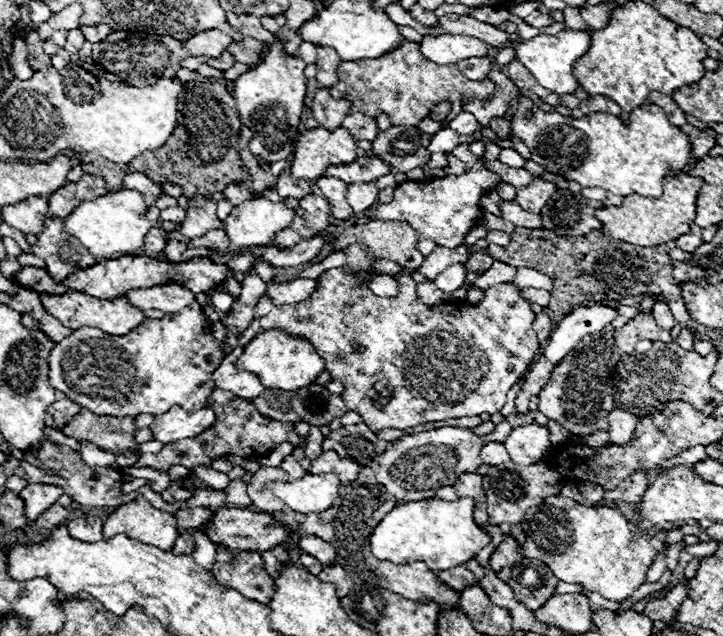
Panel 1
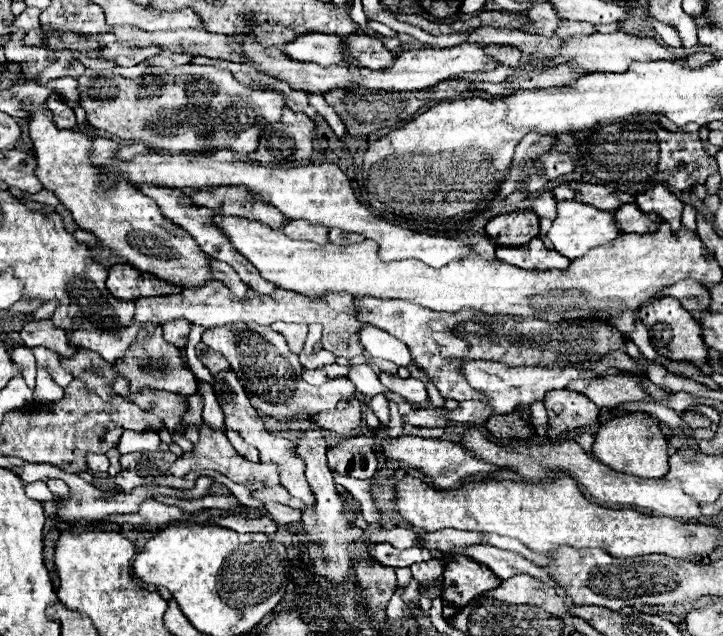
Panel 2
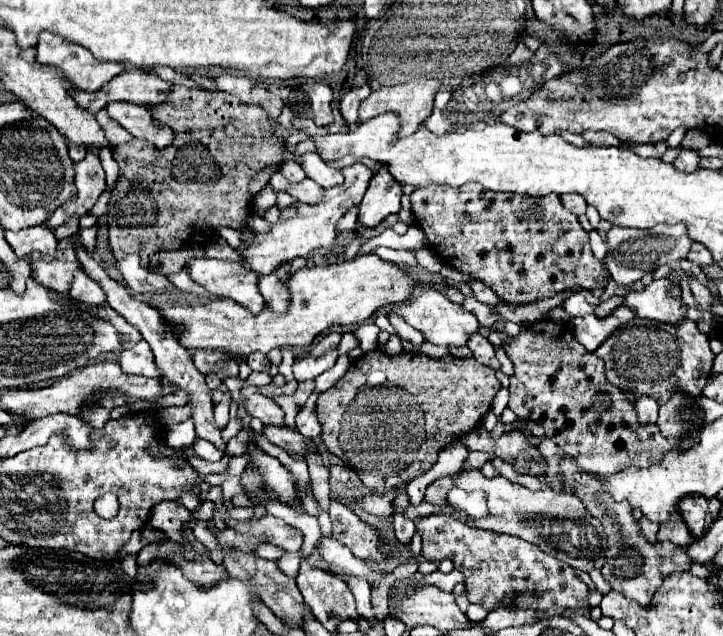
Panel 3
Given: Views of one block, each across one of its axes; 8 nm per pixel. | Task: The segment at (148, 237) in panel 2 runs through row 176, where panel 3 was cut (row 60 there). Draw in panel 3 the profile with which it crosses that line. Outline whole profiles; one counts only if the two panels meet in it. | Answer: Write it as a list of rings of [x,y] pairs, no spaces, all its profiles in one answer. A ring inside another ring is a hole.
[[[52,32],[40,34],[36,50],[36,58],[40,64],[52,64],[64,70],[78,90],[100,90],[114,76],[126,70],[124,64],[96,60],[86,48],[80,48],[78,44],[68,44],[68,40]]]

